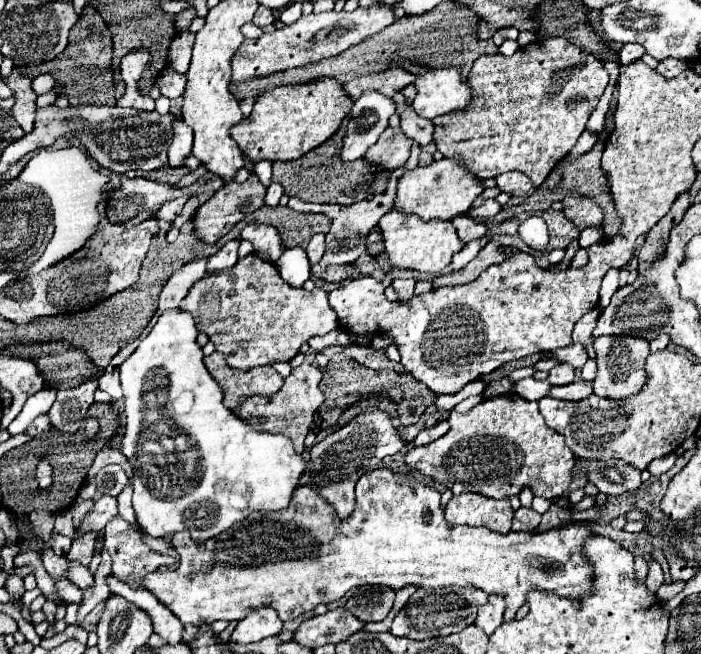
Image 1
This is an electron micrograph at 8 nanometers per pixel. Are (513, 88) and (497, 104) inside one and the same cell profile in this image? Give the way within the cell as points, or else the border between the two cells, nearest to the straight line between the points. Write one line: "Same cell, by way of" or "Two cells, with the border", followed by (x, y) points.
Same cell, by way of (504, 94)

